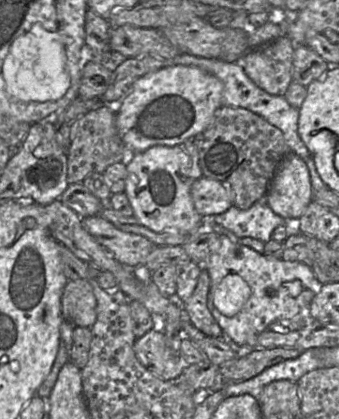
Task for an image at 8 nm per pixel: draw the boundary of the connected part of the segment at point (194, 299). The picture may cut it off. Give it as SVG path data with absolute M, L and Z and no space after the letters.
M202 268L197 285L184 303L183 309L189 316L190 322L208 337L219 338L224 334L210 312L207 302L210 289L210 275L206 268Z

